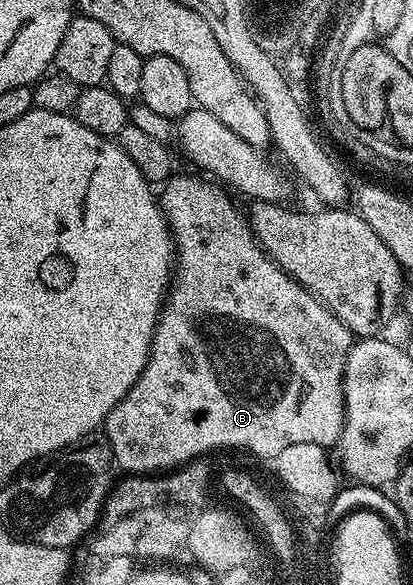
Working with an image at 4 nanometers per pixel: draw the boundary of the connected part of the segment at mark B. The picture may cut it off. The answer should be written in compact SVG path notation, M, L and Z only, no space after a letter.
M178 172L176 175L169 178L164 182L162 193L159 193L159 204L161 212L165 215L165 221L169 225L169 232L173 235L173 243L175 246L175 268L171 278L171 284L167 290L167 296L163 302L160 317L157 318L157 326L155 327L155 335L153 342L149 348L149 358L143 367L143 371L139 375L139 379L131 387L131 391L127 391L127 395L123 395L123 399L115 405L112 411L105 416L105 424L103 426L103 435L111 443L111 451L113 452L114 462L118 466L121 465L126 470L124 471L129 475L157 475L162 471L173 471L178 467L198 458L203 453L210 451L226 451L225 449L246 449L249 453L254 453L257 457L269 457L269 459L276 459L279 451L284 451L285 448L291 447L294 443L319 443L326 447L333 447L340 442L341 432L345 426L345 360L349 354L349 348L355 344L353 333L343 322L329 310L313 293L308 293L305 288L298 283L291 275L287 275L287 271L283 271L273 262L268 255L261 250L261 245L257 242L257 237L251 231L249 226L249 218L246 210L241 209L232 201L230 190L222 187L216 180L206 179L204 176L196 175L197 177L188 177L187 174Z

